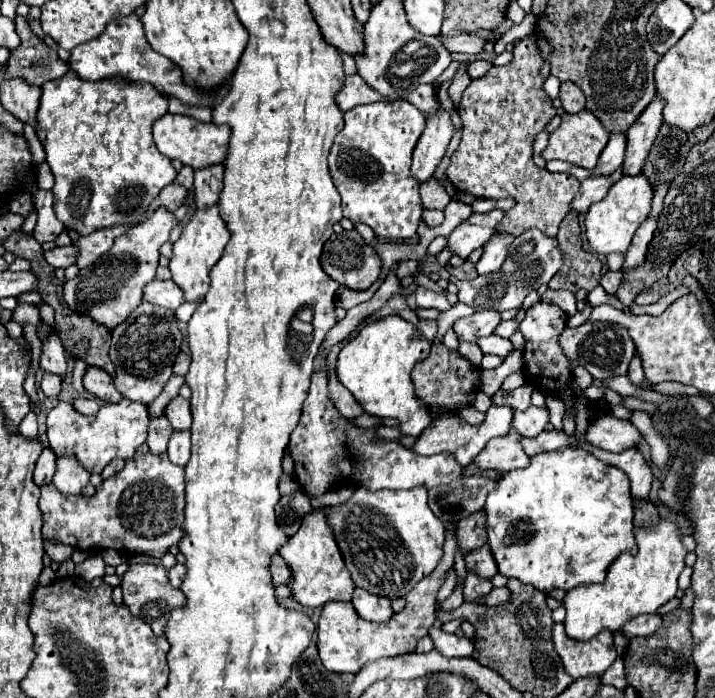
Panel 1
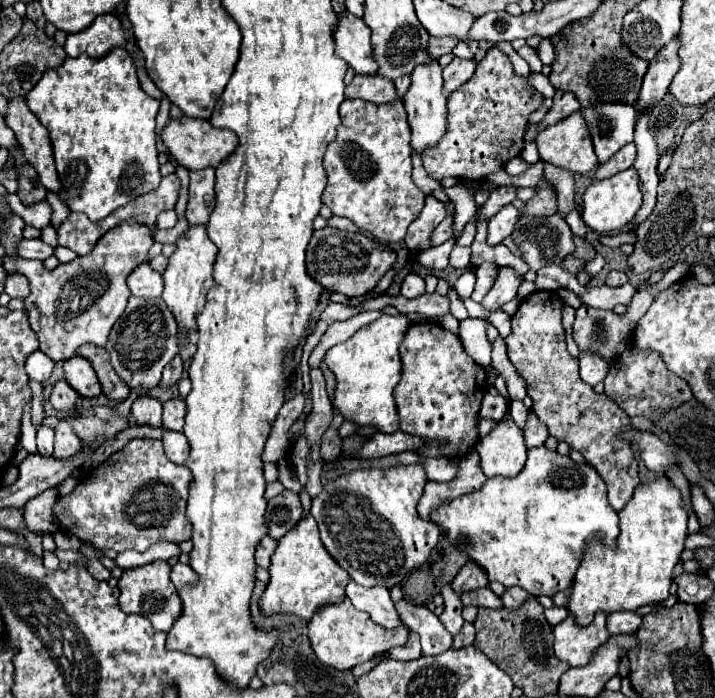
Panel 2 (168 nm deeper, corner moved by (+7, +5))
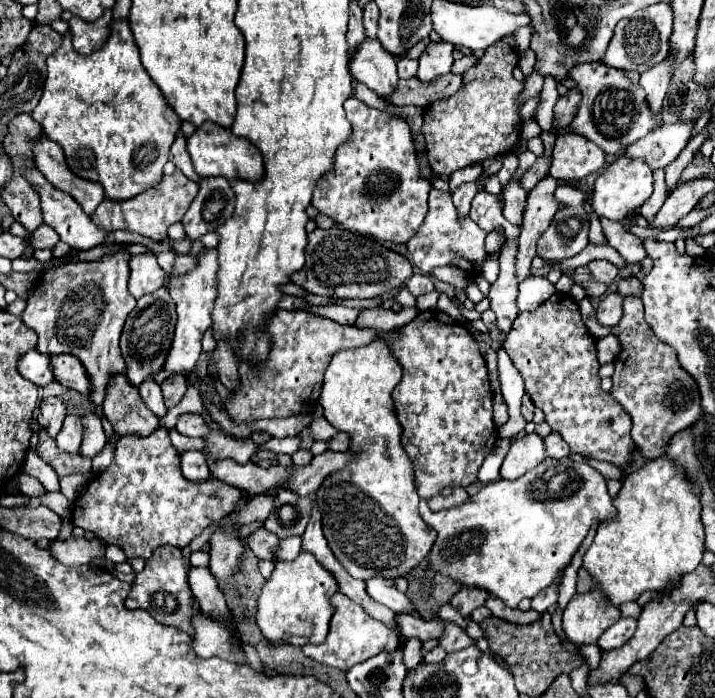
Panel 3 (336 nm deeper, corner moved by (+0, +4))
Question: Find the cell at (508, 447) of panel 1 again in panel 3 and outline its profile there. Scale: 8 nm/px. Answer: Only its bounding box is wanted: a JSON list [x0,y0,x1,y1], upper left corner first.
[500,433,546,481]

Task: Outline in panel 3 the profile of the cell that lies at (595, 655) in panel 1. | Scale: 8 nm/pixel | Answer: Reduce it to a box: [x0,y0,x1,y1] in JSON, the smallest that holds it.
[562,593,620,645]

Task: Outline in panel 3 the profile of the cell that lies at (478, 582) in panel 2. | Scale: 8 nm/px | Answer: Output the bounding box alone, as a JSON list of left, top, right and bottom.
[450,587,488,615]

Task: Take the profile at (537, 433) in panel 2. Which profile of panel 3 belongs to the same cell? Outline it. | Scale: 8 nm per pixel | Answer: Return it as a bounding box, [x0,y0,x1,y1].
[544,431,570,459]

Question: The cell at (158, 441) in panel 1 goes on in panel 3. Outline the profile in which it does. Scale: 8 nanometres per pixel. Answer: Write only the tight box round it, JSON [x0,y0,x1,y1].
[138,379,166,417]

